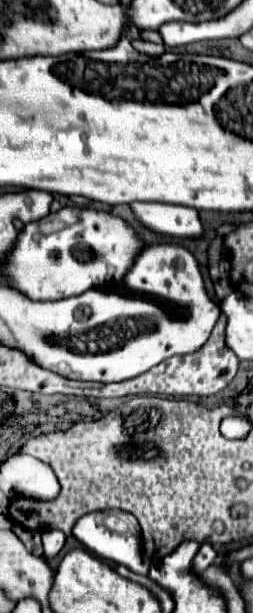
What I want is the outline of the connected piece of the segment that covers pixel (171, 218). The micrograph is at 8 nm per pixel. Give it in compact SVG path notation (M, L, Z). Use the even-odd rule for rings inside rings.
M134 202L130 208L138 222L156 234L188 240L204 236L202 220L194 208L162 202Z

